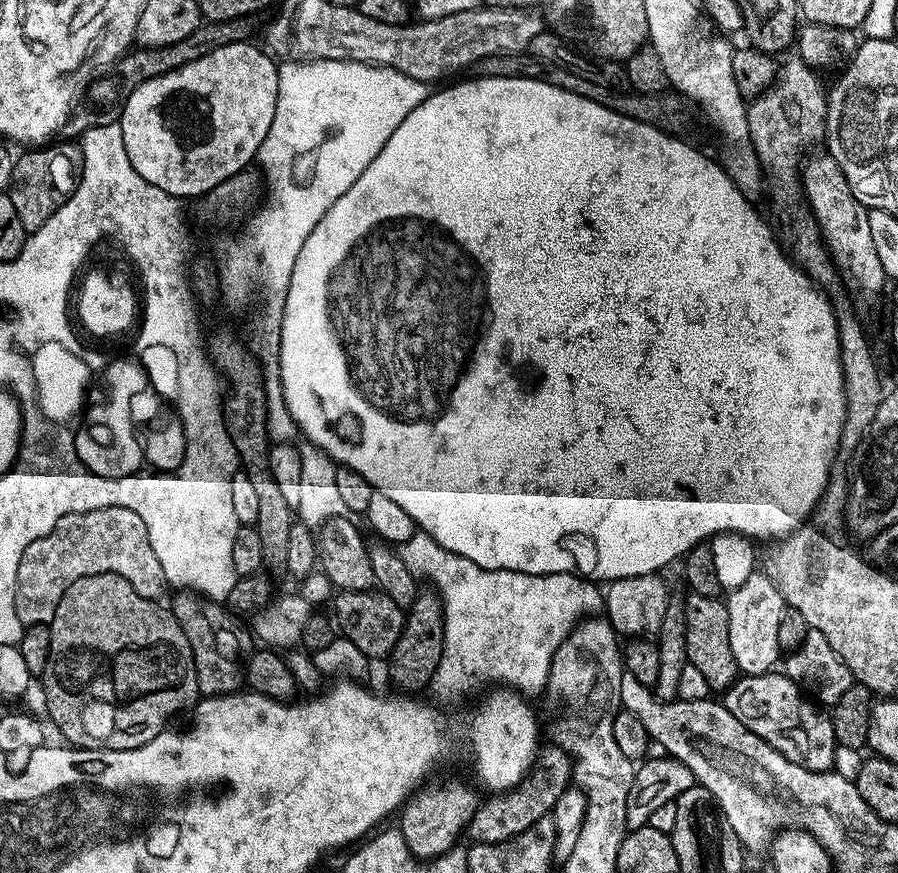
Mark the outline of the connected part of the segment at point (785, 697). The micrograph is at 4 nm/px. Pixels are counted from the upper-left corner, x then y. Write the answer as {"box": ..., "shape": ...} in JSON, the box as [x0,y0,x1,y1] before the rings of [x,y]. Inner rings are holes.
{"box":[722,670,838,772],"shape":[[[773,670],[762,675],[743,675],[731,687],[725,689],[723,696],[722,703],[724,708],[735,714],[735,717],[747,729],[762,738],[768,745],[773,746],[784,757],[815,772],[826,772],[833,769],[838,745],[836,743],[836,735],[834,734],[831,717],[825,713],[823,715],[820,712],[822,710],[807,698],[803,689],[783,672]]]}

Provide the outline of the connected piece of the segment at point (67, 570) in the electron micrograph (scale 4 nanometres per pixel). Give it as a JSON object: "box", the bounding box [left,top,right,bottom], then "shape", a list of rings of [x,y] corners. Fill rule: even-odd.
{"box":[14,508,166,626],"shape":[[[99,508],[89,512],[66,514],[42,538],[30,542],[26,546],[26,554],[22,554],[22,562],[18,562],[18,578],[16,579],[16,597],[14,606],[18,610],[18,618],[26,626],[34,624],[51,625],[54,610],[58,610],[58,602],[62,602],[62,594],[78,582],[78,578],[90,578],[94,574],[118,574],[142,594],[142,598],[159,601],[166,589],[162,562],[158,562],[158,554],[154,554],[154,546],[150,546],[150,538],[139,518],[128,508]]]}

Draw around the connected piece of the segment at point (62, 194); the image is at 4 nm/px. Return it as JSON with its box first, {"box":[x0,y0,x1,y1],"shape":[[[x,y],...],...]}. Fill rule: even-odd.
{"box":[11,143,82,233],"shape":[[[49,143],[47,146],[36,146],[25,156],[15,157],[16,165],[12,175],[11,198],[14,210],[18,210],[18,218],[22,218],[25,233],[36,232],[59,208],[74,194],[80,183],[82,152],[72,144]]]}

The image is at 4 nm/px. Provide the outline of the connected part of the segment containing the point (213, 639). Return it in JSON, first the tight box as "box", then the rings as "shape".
{"box":[170,590,240,697],"shape":[[[191,590],[177,591],[170,605],[172,615],[182,626],[194,654],[196,681],[203,697],[227,695],[238,687],[238,666],[234,658],[240,642],[233,615],[219,602]]]}

